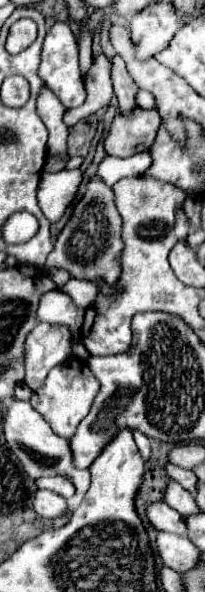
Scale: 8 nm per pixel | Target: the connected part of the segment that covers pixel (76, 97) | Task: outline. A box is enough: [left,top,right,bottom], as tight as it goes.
[38,21,85,108]

